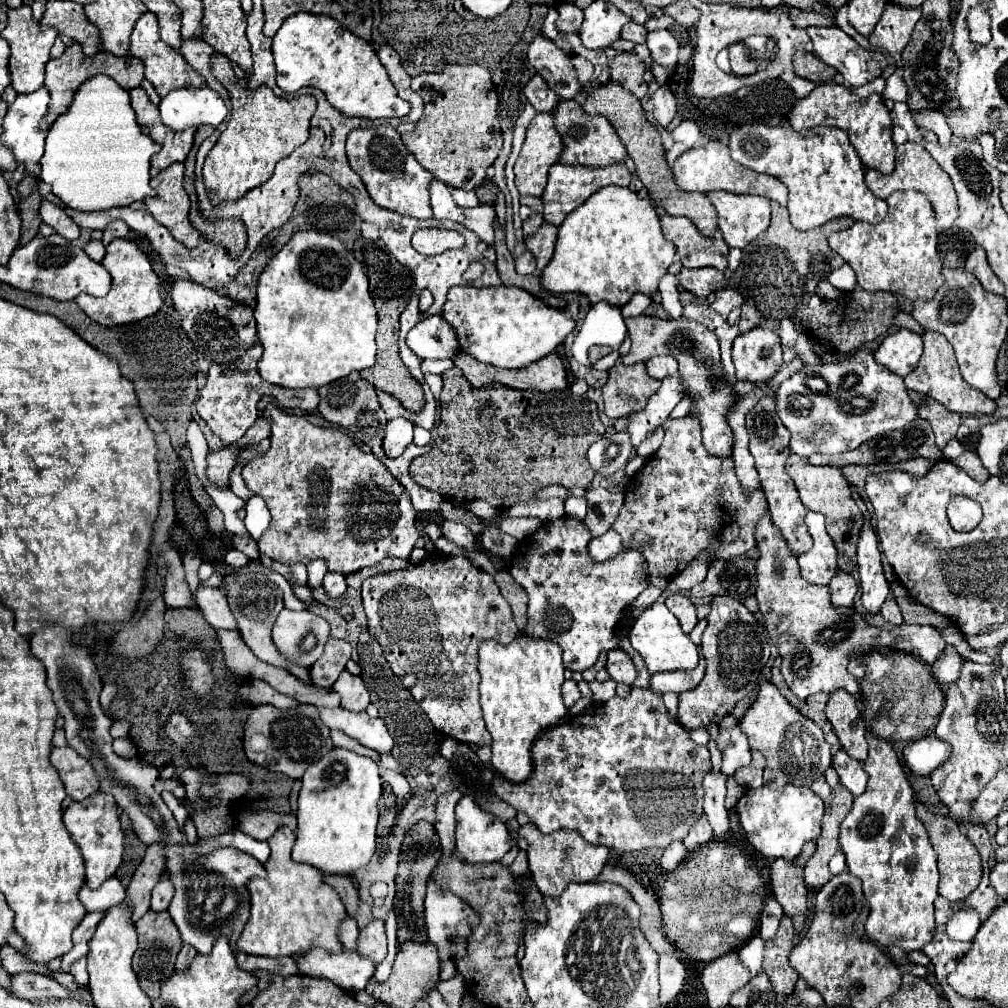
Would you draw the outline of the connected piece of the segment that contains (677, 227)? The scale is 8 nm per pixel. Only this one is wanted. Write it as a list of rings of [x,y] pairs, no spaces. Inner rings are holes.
[[[669,214],[661,218],[661,228],[663,236],[675,244],[685,268],[727,268],[729,246],[721,236],[703,236],[689,218],[675,218]]]

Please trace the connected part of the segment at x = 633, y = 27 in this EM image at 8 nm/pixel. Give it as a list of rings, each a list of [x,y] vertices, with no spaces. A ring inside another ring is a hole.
[[[631,20],[629,24],[623,26],[621,38],[623,38],[623,40],[631,40],[631,42],[635,42],[635,44],[645,44],[647,30],[645,30],[645,26],[641,26],[641,24],[637,24],[637,22]]]

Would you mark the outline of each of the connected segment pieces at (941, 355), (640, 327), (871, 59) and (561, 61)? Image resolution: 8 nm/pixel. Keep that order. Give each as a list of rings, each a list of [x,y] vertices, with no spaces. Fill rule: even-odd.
[[[925,332],[923,344],[925,344],[925,348],[923,348],[923,356],[921,356],[919,364],[915,366],[915,370],[911,374],[907,374],[903,378],[907,390],[923,392],[923,394],[935,398],[939,404],[943,404],[945,408],[949,408],[951,412],[957,412],[957,414],[969,414],[969,416],[971,414],[993,414],[997,410],[995,400],[987,398],[981,390],[969,386],[963,380],[959,366],[957,366],[957,360],[955,360],[953,346],[947,342],[947,338],[943,334]]]
[[[635,316],[627,320],[627,330],[631,336],[631,352],[623,358],[623,364],[635,364],[635,362],[647,362],[653,356],[669,354],[679,362],[679,374],[681,384],[685,386],[685,396],[693,398],[693,406],[689,410],[689,416],[695,416],[701,424],[703,444],[709,454],[717,458],[731,458],[733,454],[733,430],[727,422],[729,412],[737,402],[741,402],[741,394],[735,390],[735,386],[729,386],[725,382],[725,374],[721,370],[721,356],[719,356],[719,342],[717,336],[701,326],[699,322],[693,322],[685,316],[673,320],[661,320],[655,316]]]
[[[815,26],[813,30],[807,30],[811,42],[813,42],[813,48],[815,48],[815,54],[827,64],[827,66],[833,66],[837,68],[837,72],[843,74],[845,82],[853,88],[857,86],[863,86],[867,82],[871,82],[873,78],[881,76],[883,70],[887,68],[887,60],[881,52],[873,52],[873,50],[865,50],[861,48],[851,36],[847,36],[841,28],[837,26]]]
[[[537,32],[529,44],[527,58],[557,96],[569,100],[581,90],[575,68],[571,64],[571,56],[541,32]]]

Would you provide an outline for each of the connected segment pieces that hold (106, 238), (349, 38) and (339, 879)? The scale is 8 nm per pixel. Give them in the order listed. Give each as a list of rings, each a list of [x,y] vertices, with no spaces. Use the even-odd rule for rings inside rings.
[[[115,220],[103,230],[103,238],[101,240],[107,246],[113,238],[127,238],[127,234],[129,234],[129,226],[125,222],[121,222],[121,220]]]
[[[297,12],[291,14],[273,36],[273,58],[277,66],[277,84],[285,92],[297,92],[303,86],[319,88],[329,104],[345,116],[361,118],[403,118],[411,106],[399,98],[389,82],[389,74],[377,58],[373,46],[353,32],[345,30],[329,16]]]
[[[327,874],[327,876],[323,876],[323,882],[337,890],[337,894],[341,896],[341,902],[347,908],[347,914],[355,916],[359,898],[357,898],[357,890],[355,890],[351,878],[349,876],[341,876],[341,874]]]

